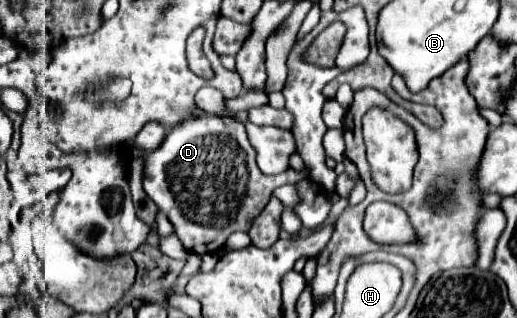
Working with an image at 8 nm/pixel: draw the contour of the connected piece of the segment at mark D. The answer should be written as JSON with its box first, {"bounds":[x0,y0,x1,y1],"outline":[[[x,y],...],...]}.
{"bounds":[127,116,309,254],"outline":[[[229,116],[183,120],[165,134],[165,140],[155,150],[137,148],[135,140],[127,140],[127,146],[131,158],[143,162],[143,190],[167,214],[185,250],[193,254],[221,250],[233,232],[251,228],[253,218],[265,208],[277,186],[309,178],[307,166],[301,172],[287,168],[281,174],[265,176],[255,164],[245,124]]]}

